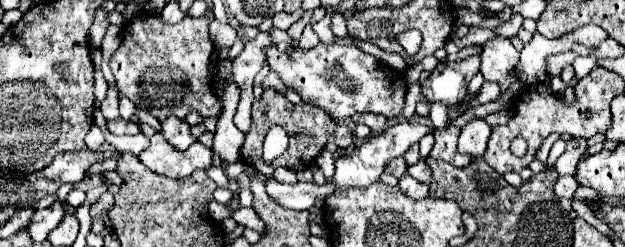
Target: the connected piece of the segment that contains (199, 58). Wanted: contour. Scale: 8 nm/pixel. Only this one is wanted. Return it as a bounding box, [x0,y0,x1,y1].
[111,16,221,120]

